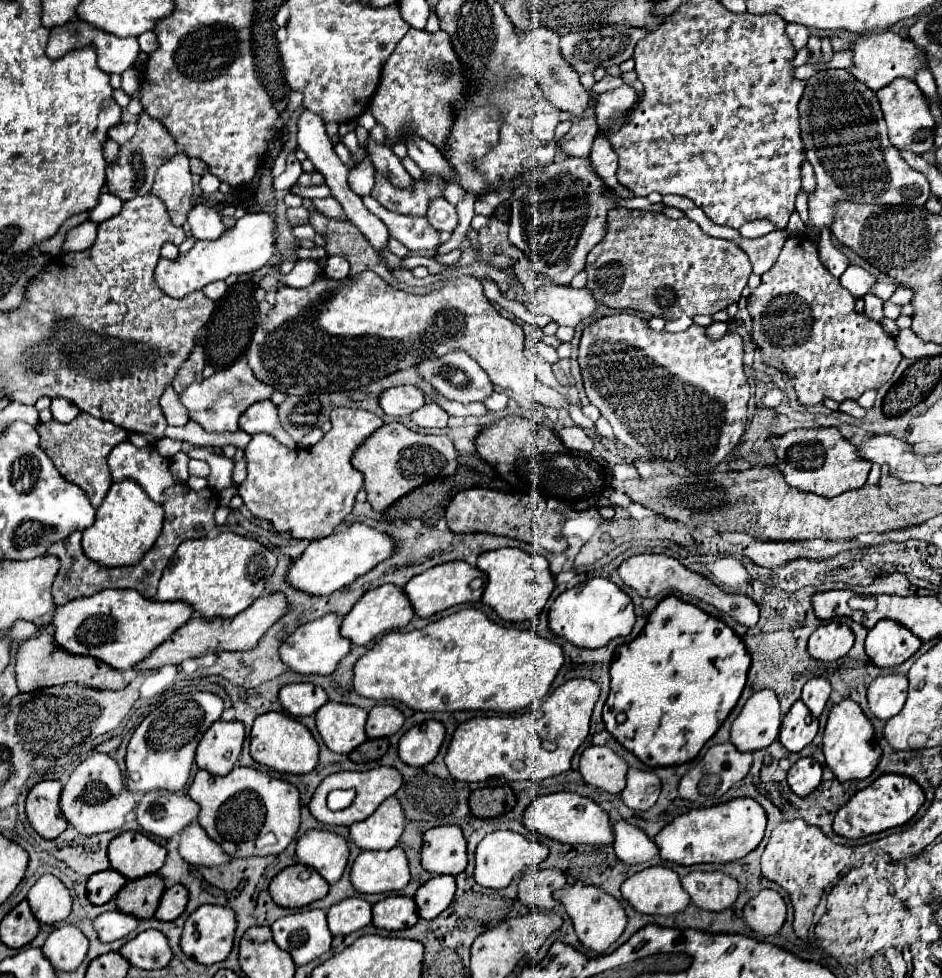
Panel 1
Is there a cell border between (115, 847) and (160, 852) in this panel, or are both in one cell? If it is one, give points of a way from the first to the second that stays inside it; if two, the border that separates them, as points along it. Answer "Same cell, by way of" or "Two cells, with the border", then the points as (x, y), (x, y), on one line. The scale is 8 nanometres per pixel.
Same cell, by way of (138, 860)

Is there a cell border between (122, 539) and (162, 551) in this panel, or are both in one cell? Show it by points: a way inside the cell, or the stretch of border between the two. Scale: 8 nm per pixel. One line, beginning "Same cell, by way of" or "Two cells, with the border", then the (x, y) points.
Two cells, with the border (88, 558), (105, 568), (120, 568), (138, 564), (143, 559), (143, 556), (155, 545), (157, 538), (161, 535), (164, 511)

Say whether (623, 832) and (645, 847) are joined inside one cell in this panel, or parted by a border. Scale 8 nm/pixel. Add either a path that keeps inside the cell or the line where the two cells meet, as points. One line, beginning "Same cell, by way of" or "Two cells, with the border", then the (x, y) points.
Same cell, by way of (634, 839)

